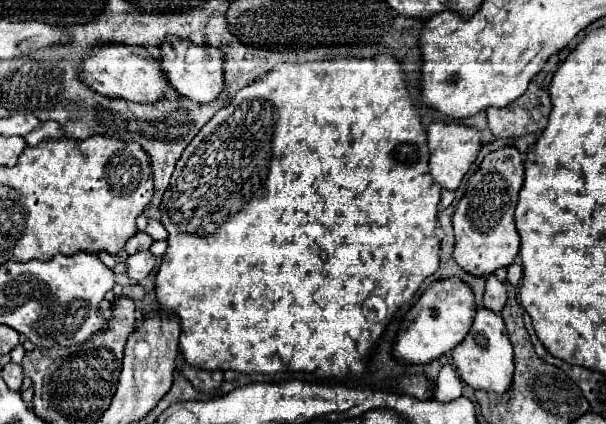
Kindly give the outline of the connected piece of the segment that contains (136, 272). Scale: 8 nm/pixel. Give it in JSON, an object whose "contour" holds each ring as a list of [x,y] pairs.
{"contour":[[[138,251],[126,259],[126,275],[134,281],[144,279],[156,267],[156,257],[150,251]]]}

